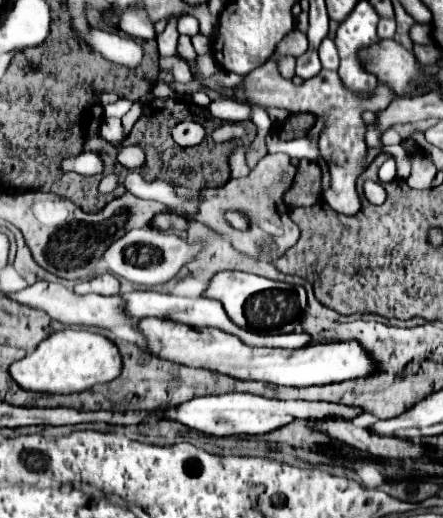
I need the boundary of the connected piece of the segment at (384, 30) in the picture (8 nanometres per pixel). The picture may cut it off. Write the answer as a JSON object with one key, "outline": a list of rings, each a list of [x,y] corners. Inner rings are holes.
{"outline":[[[380,19],[378,33],[380,33],[382,39],[392,39],[394,37],[394,29],[396,29],[396,21],[394,19]]]}

